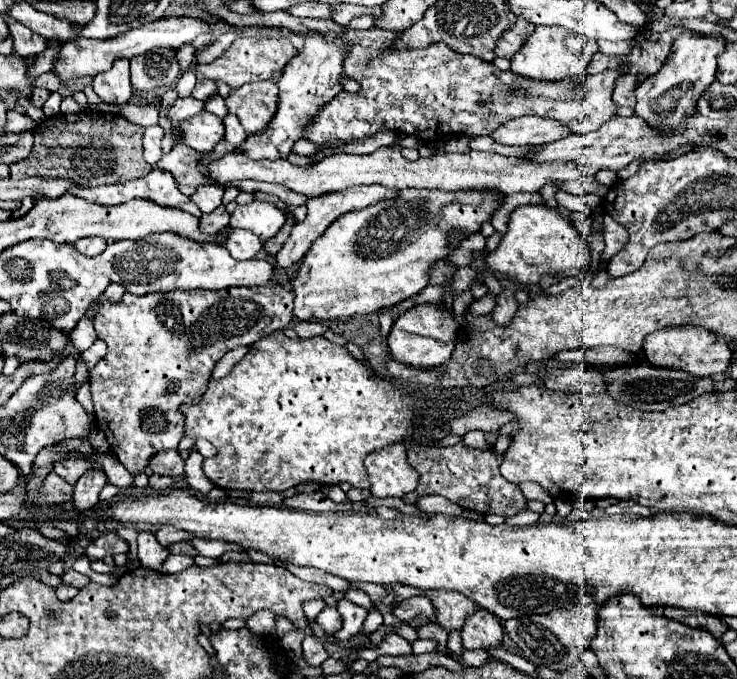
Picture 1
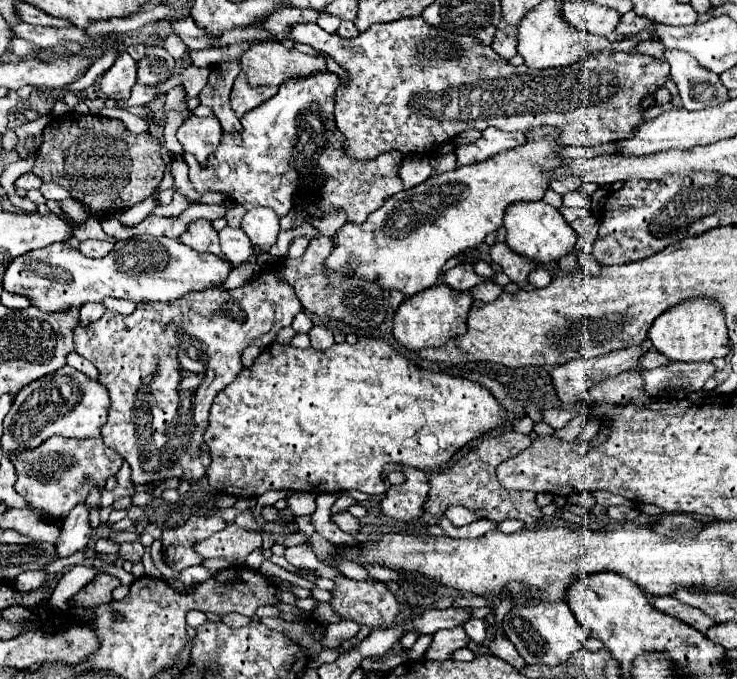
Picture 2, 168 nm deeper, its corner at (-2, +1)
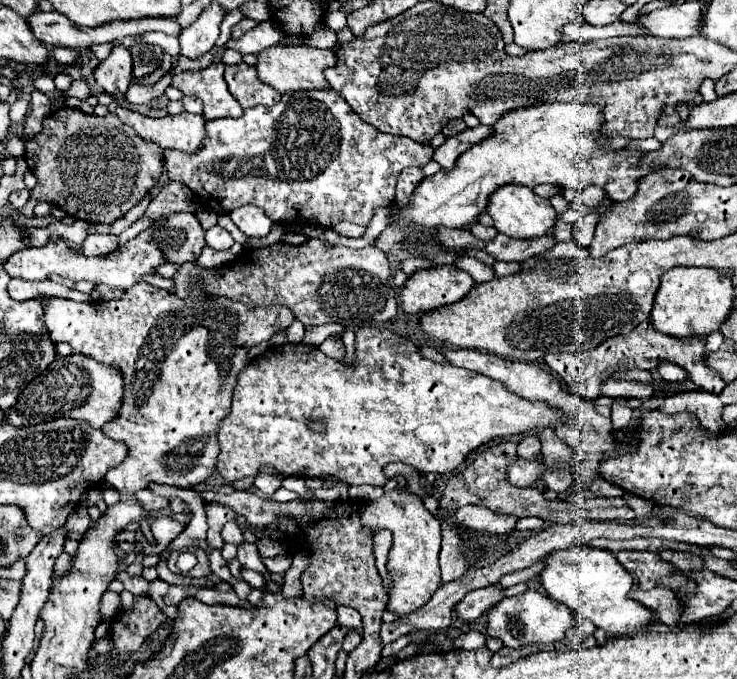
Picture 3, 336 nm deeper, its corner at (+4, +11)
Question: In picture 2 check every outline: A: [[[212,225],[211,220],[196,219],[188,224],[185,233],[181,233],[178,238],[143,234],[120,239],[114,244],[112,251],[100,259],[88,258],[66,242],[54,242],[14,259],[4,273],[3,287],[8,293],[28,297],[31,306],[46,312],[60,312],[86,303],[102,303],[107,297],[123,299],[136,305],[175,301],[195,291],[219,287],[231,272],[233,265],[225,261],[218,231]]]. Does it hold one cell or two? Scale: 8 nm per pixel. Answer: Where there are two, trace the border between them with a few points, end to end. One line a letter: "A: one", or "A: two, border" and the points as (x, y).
A: two, border (176, 238), (197, 251), (213, 253), (224, 259)

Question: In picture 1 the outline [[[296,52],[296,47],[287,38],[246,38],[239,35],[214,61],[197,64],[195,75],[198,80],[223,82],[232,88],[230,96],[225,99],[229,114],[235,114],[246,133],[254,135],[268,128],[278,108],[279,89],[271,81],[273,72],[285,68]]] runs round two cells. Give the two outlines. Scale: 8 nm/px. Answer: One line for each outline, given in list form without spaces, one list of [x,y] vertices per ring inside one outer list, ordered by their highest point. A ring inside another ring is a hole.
[[[239,35],[232,45],[219,54],[211,63],[195,66],[198,80],[213,80],[227,83],[229,87],[237,89],[245,83],[271,80],[274,71],[285,68],[285,65],[296,55],[296,47],[287,38],[246,38]]]
[[[271,80],[255,81],[245,83],[237,89],[232,88],[230,96],[225,99],[229,114],[235,114],[247,134],[254,135],[262,133],[270,125],[271,119],[274,119],[275,111],[278,108],[277,84]]]

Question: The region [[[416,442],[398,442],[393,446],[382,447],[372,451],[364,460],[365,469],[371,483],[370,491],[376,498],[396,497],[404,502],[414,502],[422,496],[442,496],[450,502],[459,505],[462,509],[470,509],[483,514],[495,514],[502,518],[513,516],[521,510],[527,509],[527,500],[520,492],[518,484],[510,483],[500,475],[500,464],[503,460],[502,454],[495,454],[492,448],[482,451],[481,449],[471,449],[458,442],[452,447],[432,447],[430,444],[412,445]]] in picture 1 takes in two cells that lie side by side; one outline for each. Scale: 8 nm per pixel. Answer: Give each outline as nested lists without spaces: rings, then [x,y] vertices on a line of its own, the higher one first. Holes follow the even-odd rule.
[[[407,442],[393,443],[366,456],[364,465],[374,497],[402,498],[416,489],[419,476],[407,463],[407,446]]]
[[[410,442],[407,446],[407,463],[417,471],[419,476],[418,485],[411,493],[404,494],[401,498],[402,501],[414,502],[417,498],[422,498],[422,496],[442,496],[455,503],[455,505],[459,505],[462,509],[470,509],[470,511],[476,511],[480,514],[495,514],[502,518],[513,516],[517,512],[527,509],[527,500],[520,492],[518,484],[510,483],[510,481],[507,481],[500,475],[499,467],[502,463],[503,455],[495,454],[492,448],[484,451],[471,449],[464,446],[462,442],[446,448],[432,447],[430,444],[426,444],[427,447],[424,447],[424,445],[412,445],[413,443],[416,442]]]

